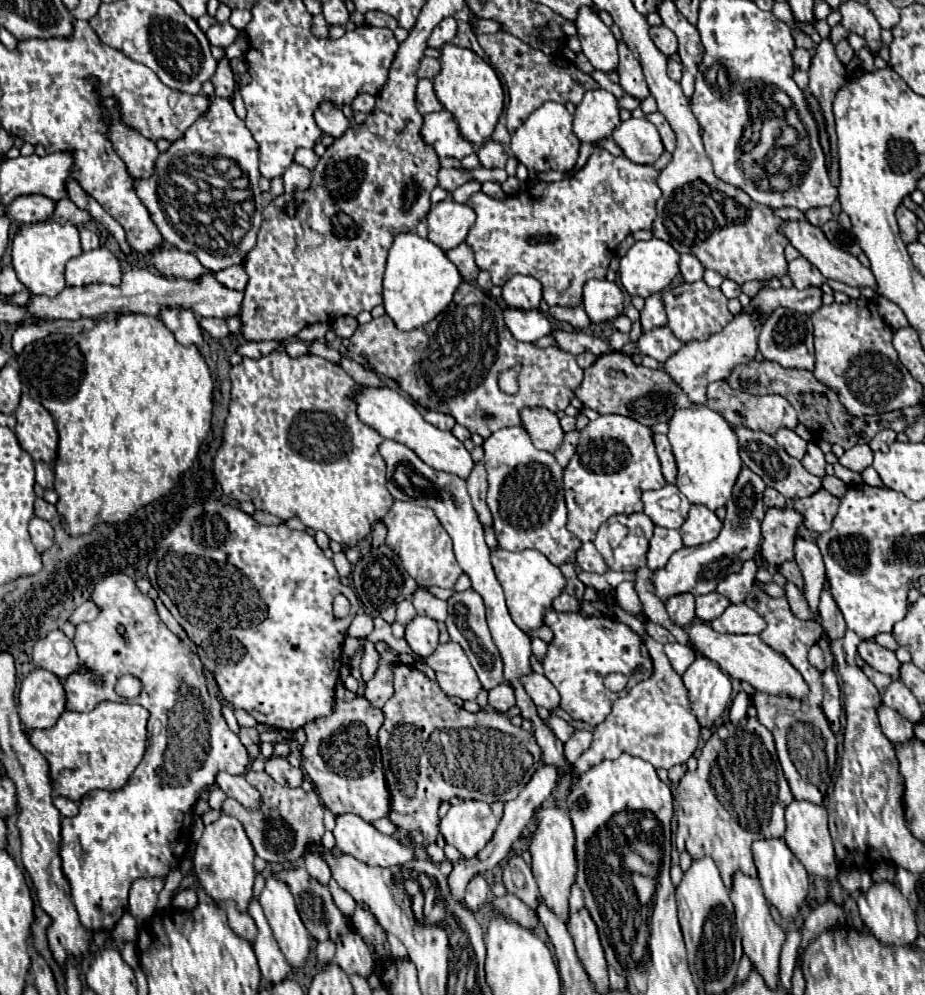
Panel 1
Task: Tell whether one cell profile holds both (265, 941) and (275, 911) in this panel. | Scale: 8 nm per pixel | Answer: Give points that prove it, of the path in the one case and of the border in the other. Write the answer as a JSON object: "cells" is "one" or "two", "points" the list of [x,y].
{"cells":"two","points":[[259,899],[268,925],[272,928],[274,937],[278,942],[278,947],[280,947],[280,951],[284,954],[288,965],[293,969]]}

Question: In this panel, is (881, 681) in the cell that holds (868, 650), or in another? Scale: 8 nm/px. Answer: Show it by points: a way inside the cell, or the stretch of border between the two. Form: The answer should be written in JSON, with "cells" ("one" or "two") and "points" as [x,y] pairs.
{"cells":"two","points":[[857,656],[860,656],[872,669],[886,675],[891,675],[893,679]]}

